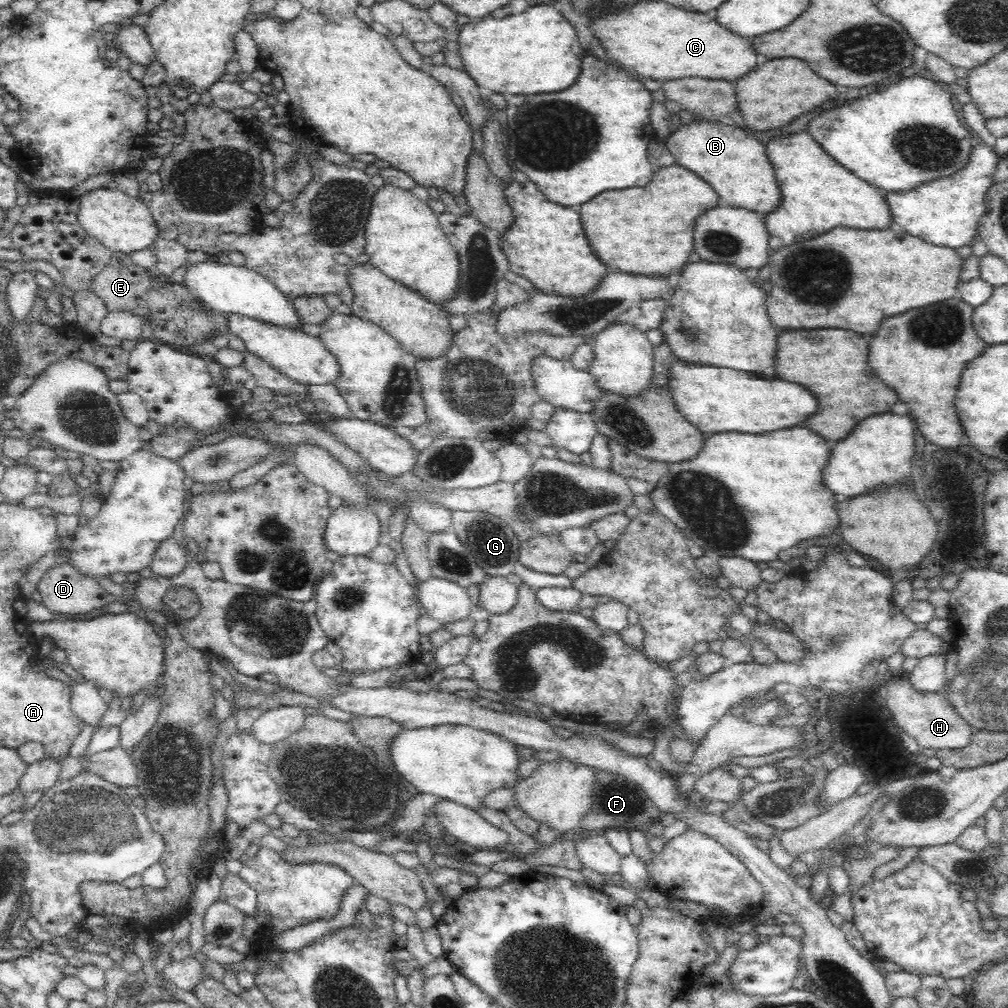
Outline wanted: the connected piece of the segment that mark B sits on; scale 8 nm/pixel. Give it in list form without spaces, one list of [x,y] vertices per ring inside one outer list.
[[[694,120],[691,123],[680,122],[678,128],[669,131],[664,142],[675,164],[696,173],[714,189],[719,197],[719,204],[733,208],[744,208],[761,215],[773,212],[781,202],[782,196],[775,177],[774,167],[766,157],[764,145],[756,141],[752,135],[747,135],[746,129],[722,122],[709,120]]]

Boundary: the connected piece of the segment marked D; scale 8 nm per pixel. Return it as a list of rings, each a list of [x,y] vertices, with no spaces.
[[[69,562],[54,564],[39,580],[37,587],[40,591],[43,603],[50,612],[58,614],[81,614],[85,615],[96,608],[105,607],[110,602],[119,600],[108,590],[104,589],[92,576],[80,572]]]

